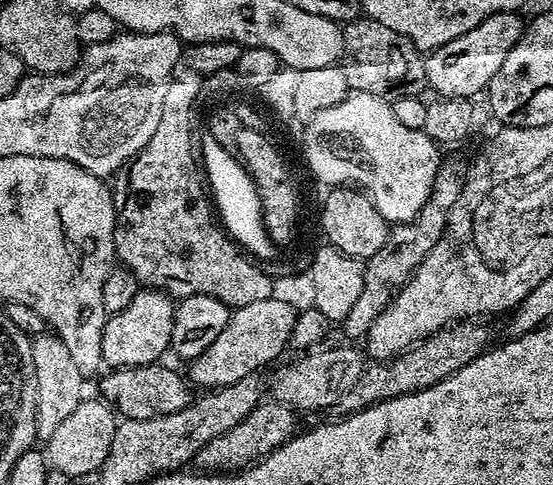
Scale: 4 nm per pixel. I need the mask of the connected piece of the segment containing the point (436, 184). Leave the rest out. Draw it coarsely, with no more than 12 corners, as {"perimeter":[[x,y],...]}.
{"perimeter":[[444,161],[417,216],[388,229],[341,329],[362,339],[441,240],[465,170]]}

